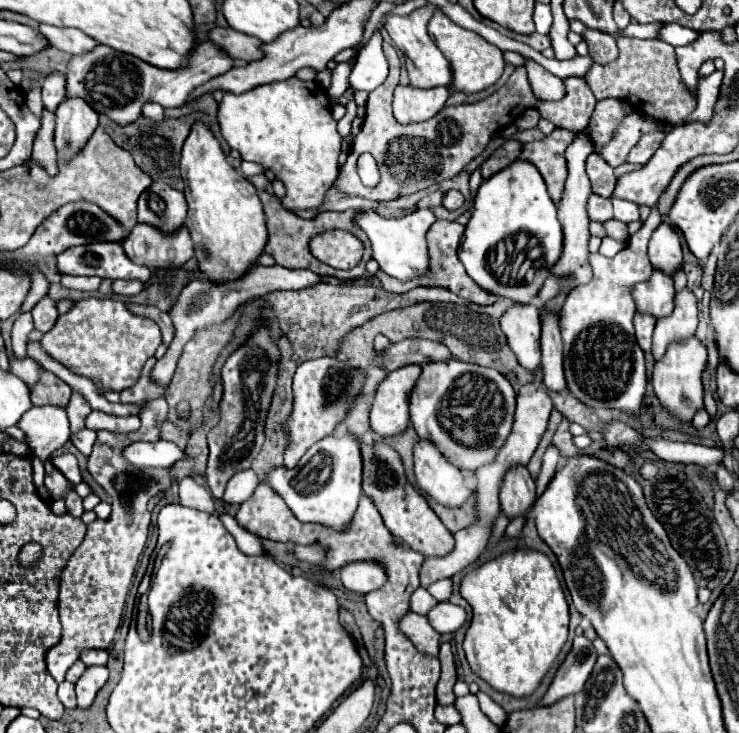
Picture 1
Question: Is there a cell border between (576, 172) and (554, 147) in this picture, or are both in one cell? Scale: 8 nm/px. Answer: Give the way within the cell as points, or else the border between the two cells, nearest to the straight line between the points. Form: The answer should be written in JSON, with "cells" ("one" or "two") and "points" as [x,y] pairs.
{"cells":"two","points":[[556,203],[561,199],[567,177],[567,163],[565,162],[564,153],[566,147],[573,141],[575,134]]}

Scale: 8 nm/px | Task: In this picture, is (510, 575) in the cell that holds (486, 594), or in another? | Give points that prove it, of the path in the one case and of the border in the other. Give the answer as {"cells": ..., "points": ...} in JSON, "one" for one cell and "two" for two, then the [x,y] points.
{"cells":"one","points":[[495,581]]}

